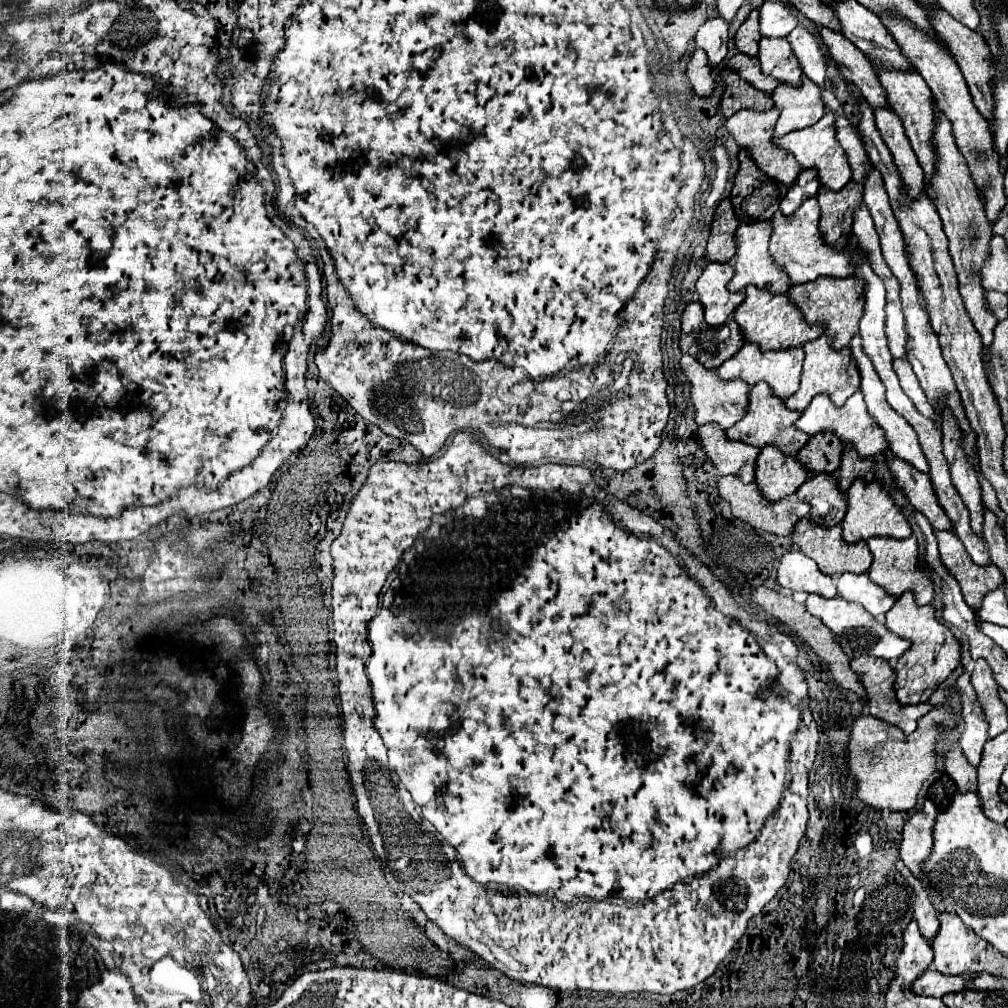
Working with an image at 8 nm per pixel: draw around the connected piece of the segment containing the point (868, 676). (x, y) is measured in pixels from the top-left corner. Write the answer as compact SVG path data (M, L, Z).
M860 656L860 658L854 658L850 662L850 666L860 676L862 684L866 686L866 694L868 694L868 704L866 706L870 706L870 714L876 716L876 718L880 718L880 720L884 720L884 722L896 724L904 734L910 734L916 728L918 718L932 710L932 704L930 702L922 702L922 706L902 706L898 702L896 690L894 690L894 668L884 658Z

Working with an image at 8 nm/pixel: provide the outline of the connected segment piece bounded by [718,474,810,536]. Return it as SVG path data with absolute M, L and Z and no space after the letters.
M730 474L730 476L722 476L718 480L718 488L720 488L720 496L726 498L732 506L732 514L744 522L748 522L750 526L758 528L758 530L764 530L764 532L770 532L770 534L778 534L778 536L786 536L794 530L794 524L808 516L810 512L810 504L808 502L800 502L794 494L788 496L788 498L782 498L780 502L770 502L764 498L760 486L756 482L750 482L750 484L744 484L736 474Z

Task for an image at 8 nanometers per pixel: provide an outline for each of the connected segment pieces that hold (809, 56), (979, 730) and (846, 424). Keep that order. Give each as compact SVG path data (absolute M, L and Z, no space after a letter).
M798 26L796 30L792 30L788 34L788 40L792 44L794 54L798 56L798 62L802 66L802 72L810 80L814 80L814 82L818 82L822 86L824 80L826 80L828 56L824 52L818 36L812 30L808 30L804 26Z
M966 672L958 678L956 692L962 698L962 720L964 720L964 726L958 728L960 746L968 762L978 766L978 762L982 760L982 746L988 742L986 714L982 714L982 706L974 694L974 688L970 686L970 676Z
M858 390L856 394L852 394L844 406L834 406L824 394L820 396L814 396L814 400L810 402L810 406L802 412L800 420L796 422L798 430L814 436L818 432L824 432L824 430L832 430L838 434L838 438L844 442L844 444L854 444L854 448L860 452L862 458L870 458L870 456L876 456L880 452L884 452L888 448L888 442L886 442L886 434L884 430L874 422L874 418L870 418L868 410L866 410L866 404L864 404L864 398L862 398L862 392Z

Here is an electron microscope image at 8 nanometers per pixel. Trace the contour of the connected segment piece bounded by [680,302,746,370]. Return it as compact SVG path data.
M690 302L682 314L680 348L684 354L698 358L708 370L720 368L746 342L742 330L730 318L722 326L710 326L704 320L700 302Z

